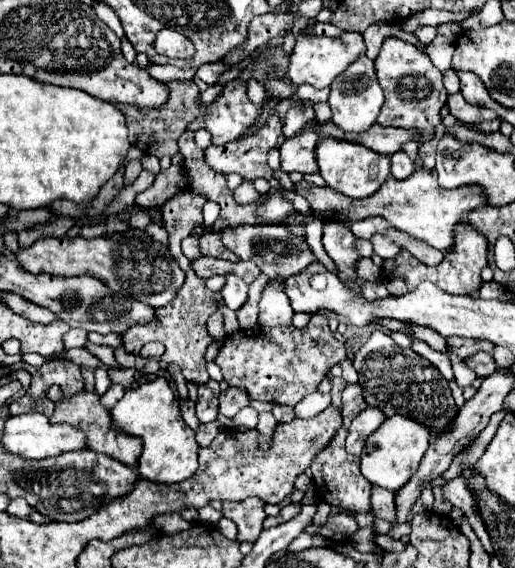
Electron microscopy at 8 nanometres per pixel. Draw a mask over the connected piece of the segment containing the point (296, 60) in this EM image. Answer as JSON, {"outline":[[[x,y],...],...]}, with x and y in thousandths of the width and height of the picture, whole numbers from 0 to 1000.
{"outline":[[[662,56],[650,67],[616,67],[616,63],[577,63],[569,95],[561,99],[553,141],[565,148],[604,148],[612,155],[631,155],[647,148],[647,137],[662,130],[685,102],[709,95],[709,74],[697,56]]]}

